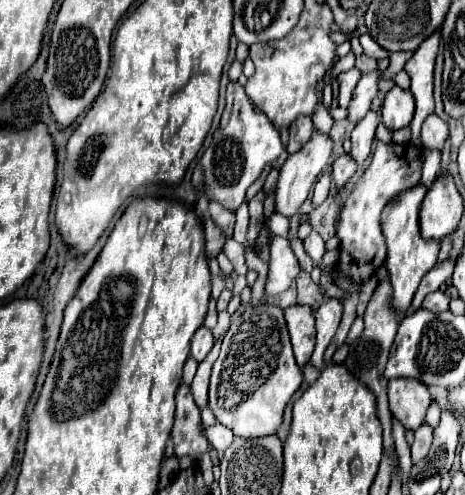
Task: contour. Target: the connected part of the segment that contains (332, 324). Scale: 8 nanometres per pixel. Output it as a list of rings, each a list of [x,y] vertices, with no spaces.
[[[326,298],[322,302],[322,306],[314,312],[314,316],[316,316],[316,348],[314,348],[314,354],[312,354],[312,364],[318,370],[324,368],[324,364],[322,364],[324,350],[330,344],[338,324],[340,324],[342,310],[344,308],[342,308],[342,300],[340,298]]]

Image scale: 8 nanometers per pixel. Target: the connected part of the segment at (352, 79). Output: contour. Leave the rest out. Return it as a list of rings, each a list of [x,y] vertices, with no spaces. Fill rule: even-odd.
[[[352,68],[352,70],[346,70],[338,76],[338,86],[340,86],[340,106],[342,108],[348,108],[350,106],[350,100],[352,100],[352,92],[360,80],[360,70],[358,68]]]

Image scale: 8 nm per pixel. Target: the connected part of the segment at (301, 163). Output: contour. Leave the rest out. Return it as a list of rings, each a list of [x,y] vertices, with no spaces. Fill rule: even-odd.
[[[314,130],[312,138],[298,152],[288,156],[288,160],[280,168],[280,178],[278,178],[278,186],[276,186],[276,210],[280,214],[290,218],[298,212],[298,208],[302,206],[306,196],[310,194],[310,188],[314,186],[316,178],[320,176],[320,172],[328,164],[330,156],[332,156],[332,138],[330,138],[330,134],[324,134],[320,130]]]

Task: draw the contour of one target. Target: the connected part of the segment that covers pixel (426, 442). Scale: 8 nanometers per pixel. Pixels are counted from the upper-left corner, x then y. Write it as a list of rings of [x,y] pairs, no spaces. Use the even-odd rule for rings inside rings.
[[[422,424],[414,434],[416,434],[416,440],[412,444],[412,464],[418,464],[428,454],[428,448],[432,442],[432,426]]]

